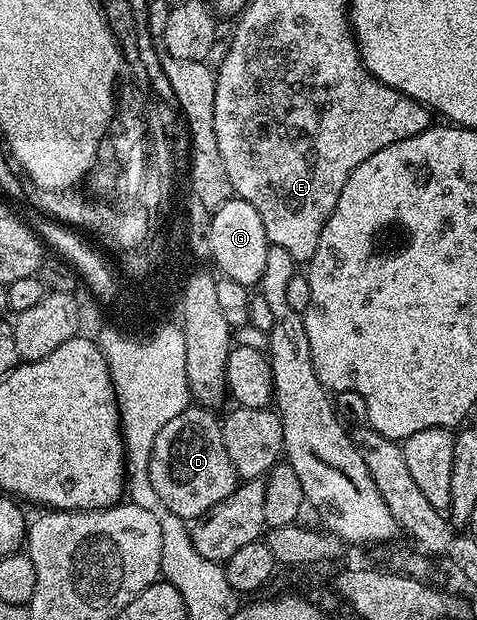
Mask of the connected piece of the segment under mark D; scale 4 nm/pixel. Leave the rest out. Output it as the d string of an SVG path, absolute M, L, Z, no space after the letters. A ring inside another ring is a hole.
M199 404L189 405L188 409L178 412L174 420L170 420L154 438L154 448L150 452L150 484L154 484L154 492L158 492L158 500L171 512L185 520L199 520L207 514L214 504L226 500L230 492L234 492L238 485L236 469L230 464L230 456L226 456L226 444L222 440L220 431L221 419L215 418L211 409Z

